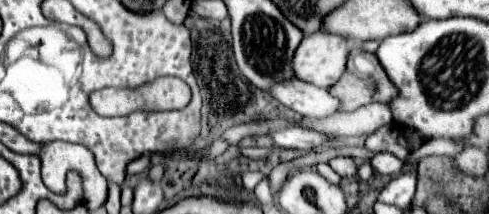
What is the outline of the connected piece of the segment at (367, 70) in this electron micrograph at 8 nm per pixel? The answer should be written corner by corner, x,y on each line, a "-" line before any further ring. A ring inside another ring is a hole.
352,49
348,67
340,81
330,87
330,93
344,101
344,111
354,111
374,101
390,103
392,99
396,99
398,89
388,79
374,53

